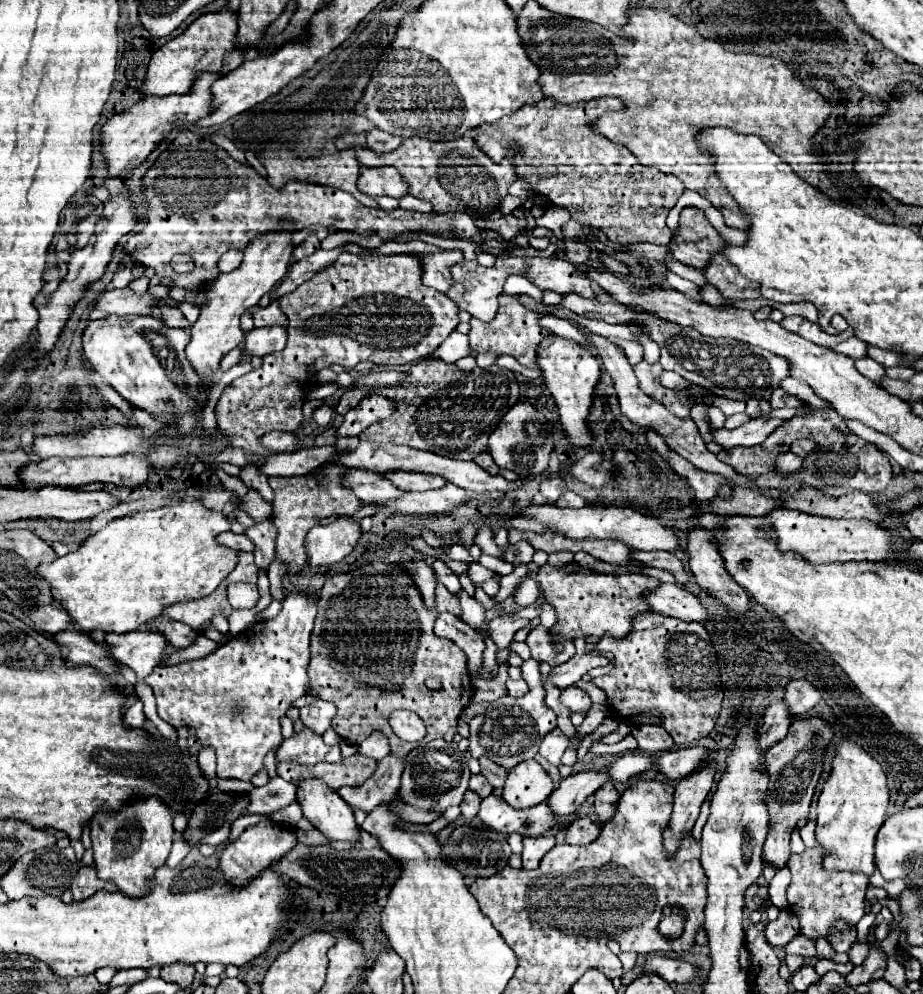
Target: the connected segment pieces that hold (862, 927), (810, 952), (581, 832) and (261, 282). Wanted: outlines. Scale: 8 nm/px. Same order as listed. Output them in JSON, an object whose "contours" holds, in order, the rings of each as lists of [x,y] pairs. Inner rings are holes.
{"contours":[[[[868,912],[858,922],[858,924],[856,925],[858,943],[867,943],[868,942],[867,937],[868,937],[869,928],[875,921],[875,918],[876,918],[875,914]]],[[[804,934],[796,936],[796,938],[784,948],[784,952],[786,952],[786,954],[800,954],[800,956],[806,956],[806,958],[818,958],[818,960],[824,958],[822,954],[818,954],[816,942],[810,940],[810,938],[806,938]]],[[[588,816],[578,818],[576,822],[572,822],[566,828],[566,842],[568,844],[578,844],[578,846],[586,846],[590,842],[594,842],[600,834],[600,826],[596,822],[592,822]]],[[[272,232],[266,236],[256,238],[252,246],[244,250],[244,262],[240,268],[236,268],[230,274],[220,274],[218,280],[208,288],[208,302],[200,306],[200,318],[190,328],[192,340],[186,348],[186,356],[192,362],[194,370],[202,378],[214,378],[220,366],[220,360],[236,346],[242,344],[244,332],[240,328],[240,314],[248,308],[256,306],[258,300],[274,288],[276,282],[280,282],[286,276],[288,260],[292,256],[292,244],[290,244],[292,232]]]]}

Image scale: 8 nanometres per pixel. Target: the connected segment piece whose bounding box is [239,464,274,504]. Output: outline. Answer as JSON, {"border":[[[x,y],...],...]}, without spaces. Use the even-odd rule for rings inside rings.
{"border":[[[252,464],[246,466],[246,468],[242,469],[239,477],[248,488],[261,492],[263,499],[270,504],[273,503],[274,493],[269,485],[268,477],[258,471],[256,466]]]}

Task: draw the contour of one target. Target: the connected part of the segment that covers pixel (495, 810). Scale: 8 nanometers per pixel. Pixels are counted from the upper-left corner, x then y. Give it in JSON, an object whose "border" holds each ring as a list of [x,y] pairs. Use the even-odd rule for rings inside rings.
{"border":[[[500,796],[484,798],[478,818],[484,826],[496,832],[518,832],[522,836],[542,836],[548,830],[564,824],[564,820],[548,808],[548,802],[540,802],[540,806],[534,806],[532,810],[516,810],[508,806]]]}

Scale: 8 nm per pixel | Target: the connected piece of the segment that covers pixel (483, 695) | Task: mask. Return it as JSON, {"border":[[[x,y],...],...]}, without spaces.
{"border":[[[507,663],[498,664],[498,675],[492,680],[472,679],[472,702],[488,702],[492,703],[499,698],[507,695],[505,682],[508,678]]]}

